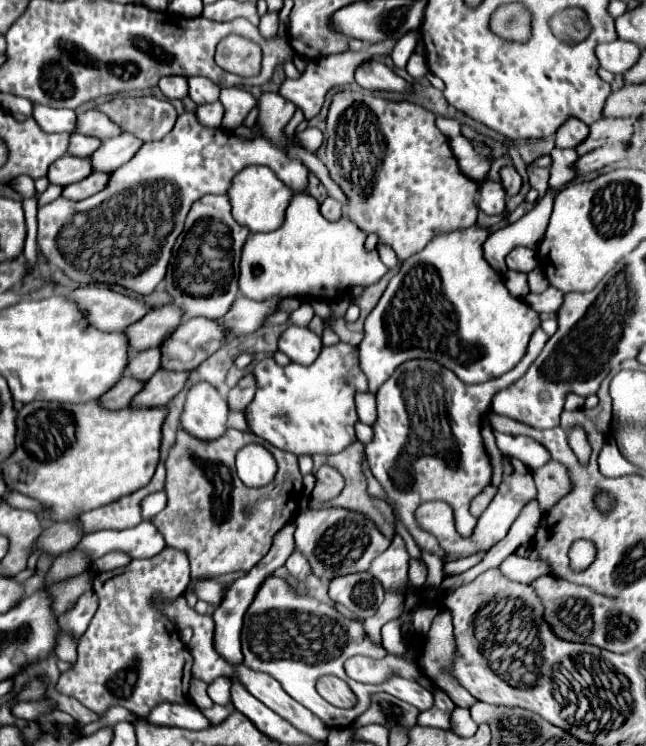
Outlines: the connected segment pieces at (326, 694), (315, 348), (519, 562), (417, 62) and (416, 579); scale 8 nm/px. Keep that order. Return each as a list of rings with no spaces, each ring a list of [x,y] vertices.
[[[320,677],[316,689],[320,691],[320,695],[326,701],[330,701],[336,707],[350,709],[352,705],[356,705],[356,695],[348,687],[348,683],[342,681],[342,679],[338,679],[338,677]]]
[[[290,325],[284,337],[280,337],[278,349],[290,357],[290,361],[296,361],[300,365],[312,365],[314,359],[320,355],[322,341],[316,333],[312,333],[306,327]]]
[[[510,555],[508,559],[504,559],[504,563],[500,565],[500,571],[508,579],[520,581],[520,583],[532,583],[542,575],[550,575],[550,567],[544,565],[542,559],[520,559],[516,555]]]
[[[412,55],[412,57],[408,59],[408,73],[410,73],[414,79],[424,77],[426,71],[428,71],[428,67],[426,67],[426,63],[424,63],[418,55]]]
[[[410,559],[410,569],[408,569],[408,575],[410,575],[410,583],[414,587],[422,587],[426,583],[426,577],[428,577],[428,569],[422,561],[418,559]]]

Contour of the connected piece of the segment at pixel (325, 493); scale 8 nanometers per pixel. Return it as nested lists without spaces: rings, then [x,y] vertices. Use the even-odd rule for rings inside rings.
[[[320,467],[316,471],[316,487],[312,497],[318,501],[330,501],[344,489],[344,477],[334,467]]]

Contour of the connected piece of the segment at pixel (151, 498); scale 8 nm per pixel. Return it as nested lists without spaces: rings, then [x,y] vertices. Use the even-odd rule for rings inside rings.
[[[160,491],[160,493],[152,493],[148,495],[144,501],[142,501],[142,517],[144,519],[150,519],[152,515],[158,515],[164,507],[166,507],[166,493]]]

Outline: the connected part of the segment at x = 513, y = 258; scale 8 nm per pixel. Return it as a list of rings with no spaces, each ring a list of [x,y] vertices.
[[[516,247],[506,255],[506,265],[508,265],[508,269],[530,273],[538,265],[538,259],[536,259],[536,253],[532,249]]]

